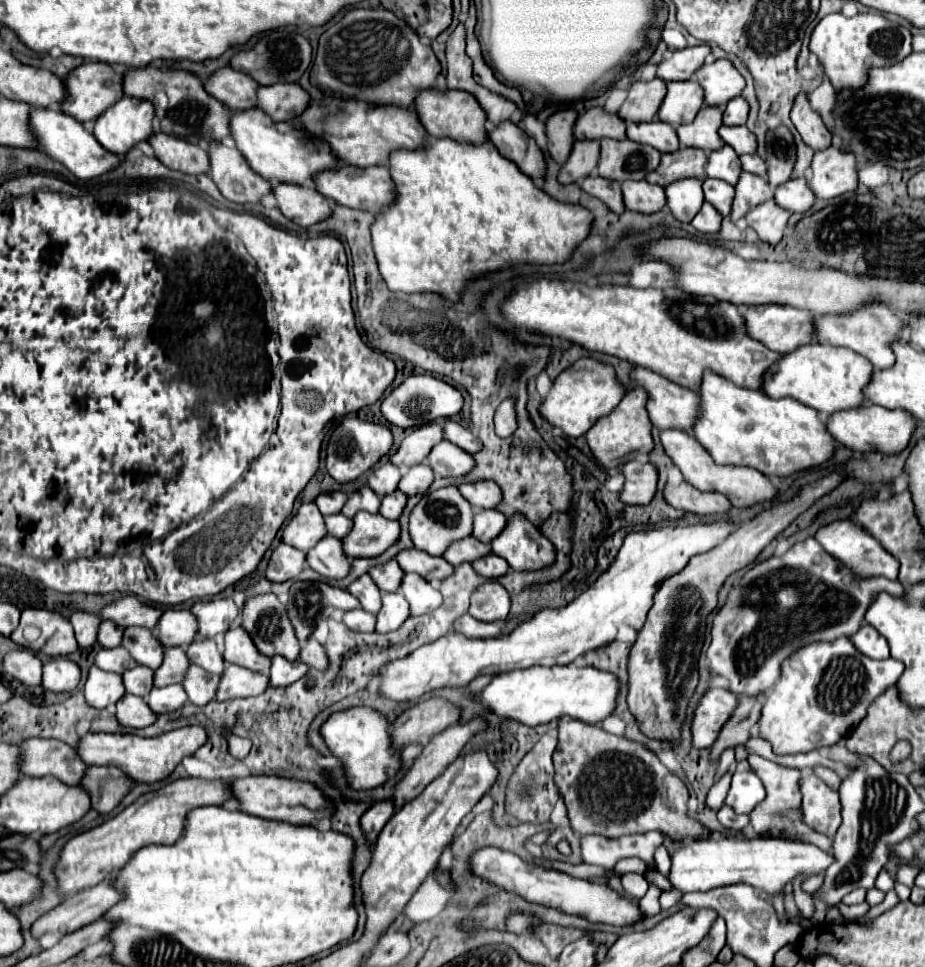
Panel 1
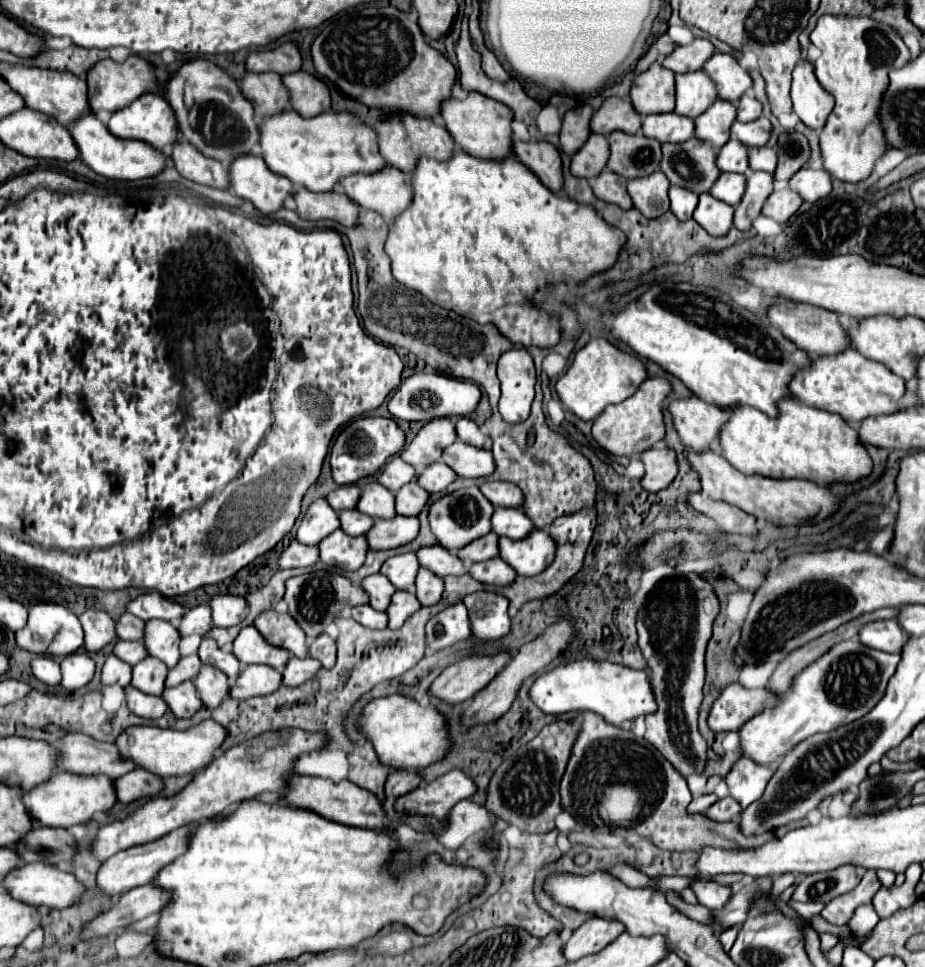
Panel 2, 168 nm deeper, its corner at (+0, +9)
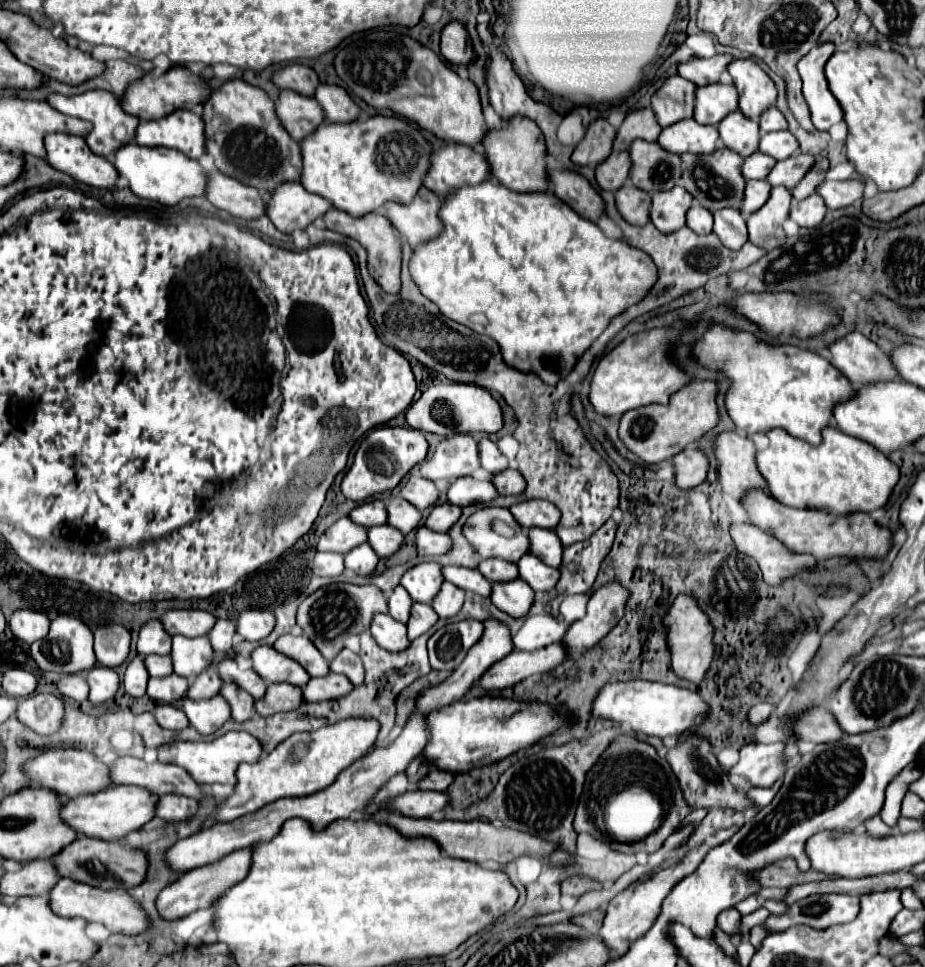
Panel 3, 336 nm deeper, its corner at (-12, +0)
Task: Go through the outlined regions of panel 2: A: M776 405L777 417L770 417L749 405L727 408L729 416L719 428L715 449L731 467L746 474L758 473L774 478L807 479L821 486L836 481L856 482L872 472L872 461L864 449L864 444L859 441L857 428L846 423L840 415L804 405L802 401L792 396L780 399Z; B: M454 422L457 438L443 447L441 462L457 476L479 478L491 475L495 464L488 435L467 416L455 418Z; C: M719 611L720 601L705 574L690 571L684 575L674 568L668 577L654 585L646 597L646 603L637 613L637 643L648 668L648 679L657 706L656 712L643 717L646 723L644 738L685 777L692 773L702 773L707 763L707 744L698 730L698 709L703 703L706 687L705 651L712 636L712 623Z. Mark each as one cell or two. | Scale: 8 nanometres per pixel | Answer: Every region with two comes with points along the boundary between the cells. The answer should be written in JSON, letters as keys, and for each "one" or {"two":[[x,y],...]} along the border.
{"A":"one","B":{"two":[[457,438],[473,446],[488,448]]},"C":"one"}

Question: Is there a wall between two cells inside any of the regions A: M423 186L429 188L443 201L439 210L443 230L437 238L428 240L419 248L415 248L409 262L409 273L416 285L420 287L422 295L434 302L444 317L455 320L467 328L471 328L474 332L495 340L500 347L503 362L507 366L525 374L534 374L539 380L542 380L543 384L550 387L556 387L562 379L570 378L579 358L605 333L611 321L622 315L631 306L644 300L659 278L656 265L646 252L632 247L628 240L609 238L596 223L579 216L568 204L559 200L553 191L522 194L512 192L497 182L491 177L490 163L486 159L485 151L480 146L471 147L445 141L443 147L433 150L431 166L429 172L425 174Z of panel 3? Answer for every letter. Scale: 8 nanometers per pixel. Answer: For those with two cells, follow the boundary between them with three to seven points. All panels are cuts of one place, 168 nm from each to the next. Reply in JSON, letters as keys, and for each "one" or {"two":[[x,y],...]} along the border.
{"A":{"two":[[491,178],[485,179],[480,183],[462,185],[442,200]]}}

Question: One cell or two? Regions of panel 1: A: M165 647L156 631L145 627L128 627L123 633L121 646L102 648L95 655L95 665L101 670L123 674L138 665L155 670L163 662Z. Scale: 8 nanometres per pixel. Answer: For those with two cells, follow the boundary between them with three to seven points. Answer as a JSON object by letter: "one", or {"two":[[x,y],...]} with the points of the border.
{"A":{"two":[[121,644],[129,654],[138,664]]}}

